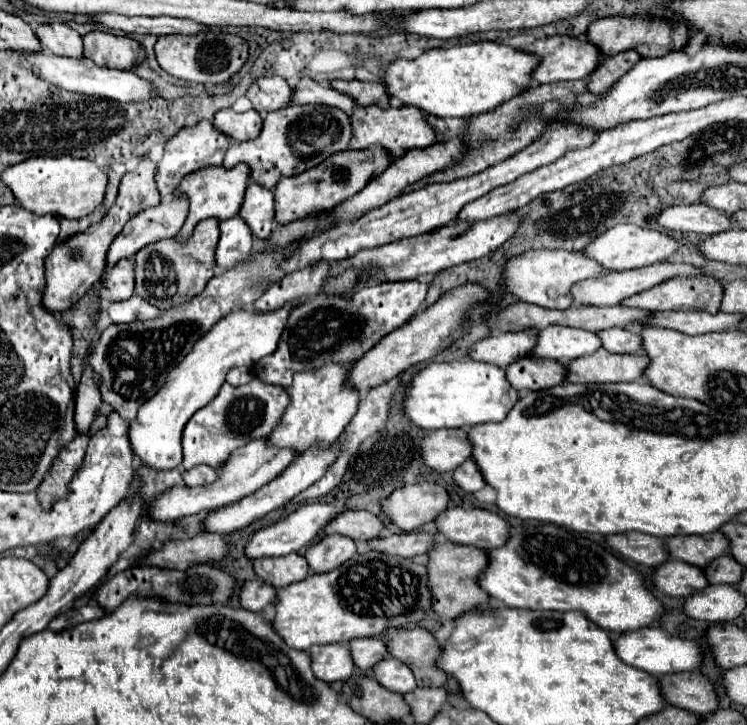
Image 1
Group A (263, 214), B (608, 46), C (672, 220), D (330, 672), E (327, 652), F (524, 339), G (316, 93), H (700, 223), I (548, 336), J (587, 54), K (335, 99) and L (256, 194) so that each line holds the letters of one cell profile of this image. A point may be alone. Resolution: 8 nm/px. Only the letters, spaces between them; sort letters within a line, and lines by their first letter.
A L
B
C H
D E
F
G K
I
J

